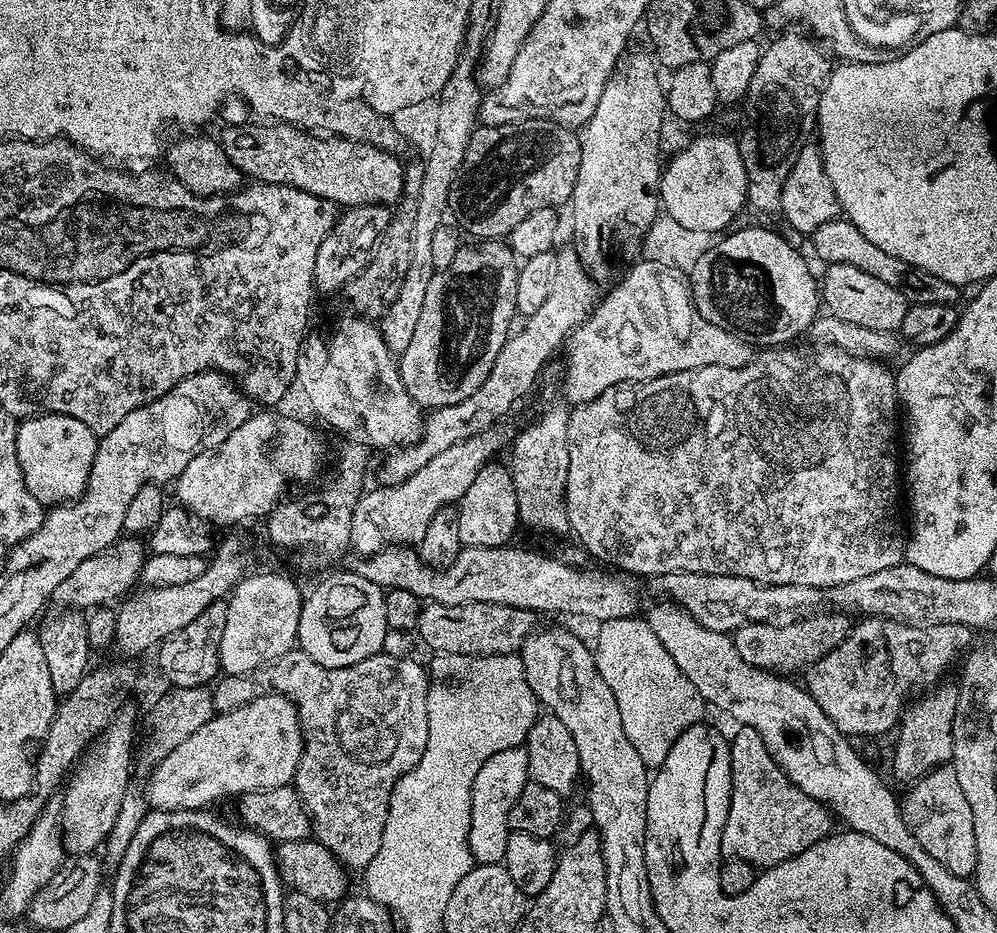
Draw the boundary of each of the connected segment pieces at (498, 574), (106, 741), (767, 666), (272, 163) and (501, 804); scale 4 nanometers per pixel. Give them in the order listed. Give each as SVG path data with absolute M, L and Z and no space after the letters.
M389 546L373 556L357 559L354 568L362 578L374 582L379 588L410 590L410 594L420 597L424 602L494 602L511 608L527 608L533 614L565 612L568 616L585 616L595 622L636 616L639 613L640 600L636 597L635 579L612 570L595 572L592 568L570 568L560 560L551 560L538 552L514 547L461 547L451 564L443 570L437 570L420 559L419 551L408 546Z
M124 710L104 732L100 733L94 747L83 757L79 767L71 773L63 789L64 809L59 809L58 819L65 853L92 854L108 839L114 826L114 818L118 818L122 798L128 789L128 775L131 772L132 716L128 710Z
M812 614L794 624L747 624L731 633L734 646L752 668L763 668L773 674L796 674L816 664L834 650L846 635L846 624L828 614Z
M283 122L273 123L271 126L264 126L268 128L232 128L225 136L222 136L222 143L224 146L224 153L226 158L230 158L230 162L234 162L236 169L240 171L245 177L253 176L253 181L260 184L285 184L291 188L298 190L306 190L306 194L314 194L323 200L329 200L332 204L343 206L344 208L357 208L363 204L382 204L385 206L395 205L396 201L404 194L404 164L399 155L385 152L382 148L375 148L372 144L366 144L361 140L345 140L339 136L331 134L325 135L323 138L317 138L315 135L309 134L305 129L297 128L290 124Z
M523 746L510 750L498 750L498 754L490 754L490 758L486 758L486 762L482 762L472 787L472 813L468 831L468 849L472 852L472 859L476 864L498 864L503 861L506 854L506 842L510 835L508 815L514 802L518 802L518 794L522 794L522 790L529 783L528 759Z

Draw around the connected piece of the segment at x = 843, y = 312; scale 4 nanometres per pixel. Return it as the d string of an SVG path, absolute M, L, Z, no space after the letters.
M829 264L823 269L824 280L819 281L820 299L827 315L838 318L842 322L850 322L850 326L862 326L866 330L899 333L902 318L906 318L908 299L894 286L886 286L878 278L866 274L866 270L858 270L858 266L849 264Z

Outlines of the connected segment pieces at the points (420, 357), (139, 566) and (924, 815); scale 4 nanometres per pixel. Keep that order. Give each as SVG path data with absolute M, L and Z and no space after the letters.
M499 239L461 247L450 266L433 271L410 346L398 356L402 386L421 409L454 406L486 382L498 350L510 335L512 316L517 315L517 269L518 257Z
M121 538L106 550L83 560L58 585L58 590L54 590L51 603L57 604L55 607L60 610L93 610L111 605L111 600L127 597L133 591L131 588L138 584L140 571L144 568L146 544L142 541L140 538Z
M951 766L935 768L927 772L921 780L915 781L902 796L900 813L922 850L930 858L938 858L942 866L954 875L971 877L976 855L974 854L974 821L970 815L970 806L958 783L958 774Z

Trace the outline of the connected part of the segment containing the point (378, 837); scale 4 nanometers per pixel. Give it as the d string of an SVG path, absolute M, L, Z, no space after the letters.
M293 650L282 654L282 658L270 662L264 668L247 672L245 676L221 675L211 689L212 706L217 713L229 712L246 702L254 702L254 698L269 695L271 692L277 696L286 697L291 704L296 706L298 718L300 719L300 729L304 735L304 749L302 750L302 758L298 762L298 770L294 781L296 793L304 803L304 809L312 817L312 831L315 839L319 840L322 846L329 848L338 857L345 869L353 870L352 868L357 868L357 870L363 870L372 861L374 854L378 854L378 846L382 846L382 830L386 830L386 814L390 810L390 794L394 790L398 778L402 778L402 774L406 774L411 770L426 750L426 738L428 737L428 669L423 663L420 665L418 661L414 660L415 658L404 659L383 654L371 656L362 662L354 662L354 666L338 668L325 666L321 661L313 660L307 651L300 651Z

